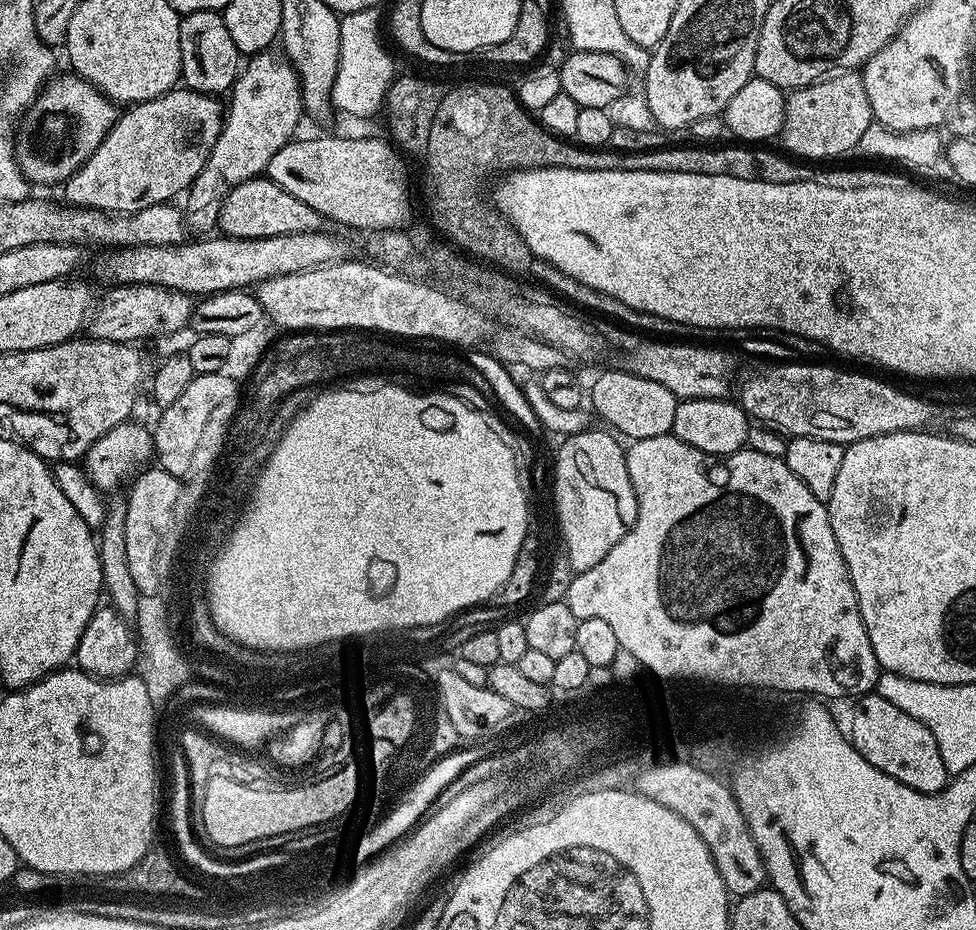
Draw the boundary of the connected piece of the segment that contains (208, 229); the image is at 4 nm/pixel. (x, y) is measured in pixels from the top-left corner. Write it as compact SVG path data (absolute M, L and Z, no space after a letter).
M272 50L255 53L249 59L252 61L243 65L230 89L218 142L214 142L214 150L210 150L210 158L206 158L206 166L202 166L202 174L189 186L188 201L182 204L185 225L196 234L211 233L220 223L220 208L226 194L230 194L234 186L261 175L270 158L297 135L296 127L305 111L300 78L283 55L274 53Z

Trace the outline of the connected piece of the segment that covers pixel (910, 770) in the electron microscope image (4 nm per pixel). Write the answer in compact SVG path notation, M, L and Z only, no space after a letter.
M865 694L855 704L850 739L870 766L890 774L890 778L898 778L898 782L919 792L944 791L950 775L939 753L938 742L927 726L877 694Z

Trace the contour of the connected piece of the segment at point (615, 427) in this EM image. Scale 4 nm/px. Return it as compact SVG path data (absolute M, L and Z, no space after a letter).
M617 370L604 372L593 382L590 408L597 417L600 415L609 424L605 425L613 433L628 436L627 439L633 441L669 435L674 426L677 403L677 396L659 382L650 382L650 378L638 378L638 374Z

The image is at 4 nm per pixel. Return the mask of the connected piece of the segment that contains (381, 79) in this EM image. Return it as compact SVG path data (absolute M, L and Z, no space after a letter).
M367 8L347 12L340 19L339 68L332 87L331 105L358 118L381 113L395 73L394 62L380 40L382 16L378 13L376 8Z

